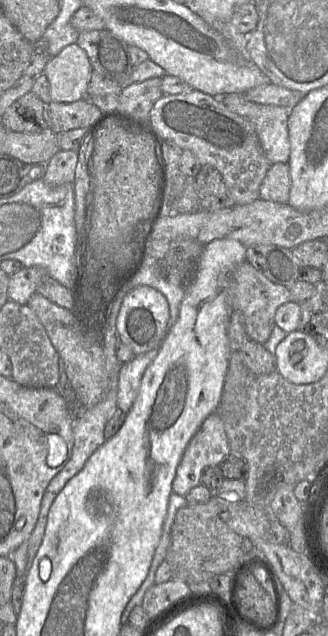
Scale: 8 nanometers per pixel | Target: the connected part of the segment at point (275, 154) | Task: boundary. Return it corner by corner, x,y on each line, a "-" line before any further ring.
261,105
254,116
247,117
254,124
264,154
272,165
289,161
288,115
287,107

